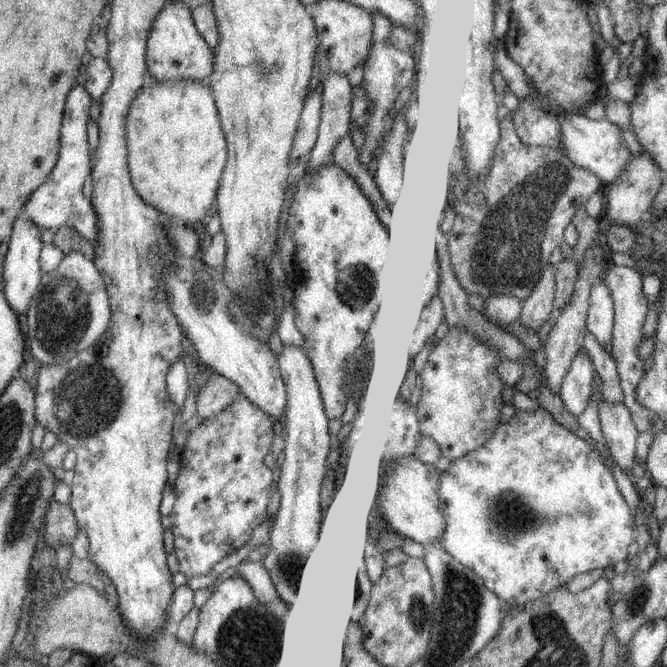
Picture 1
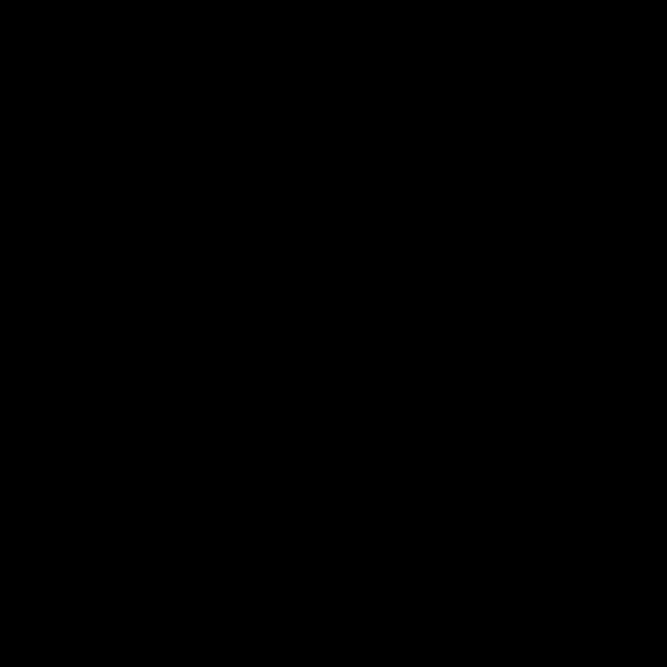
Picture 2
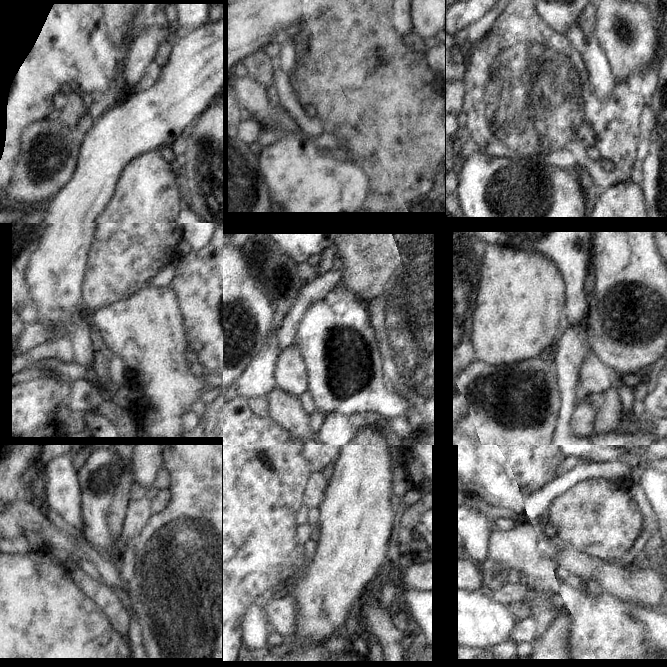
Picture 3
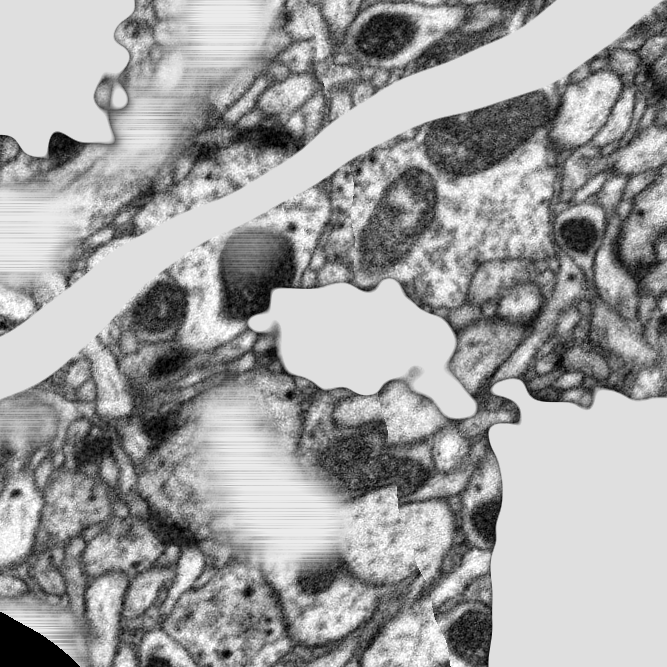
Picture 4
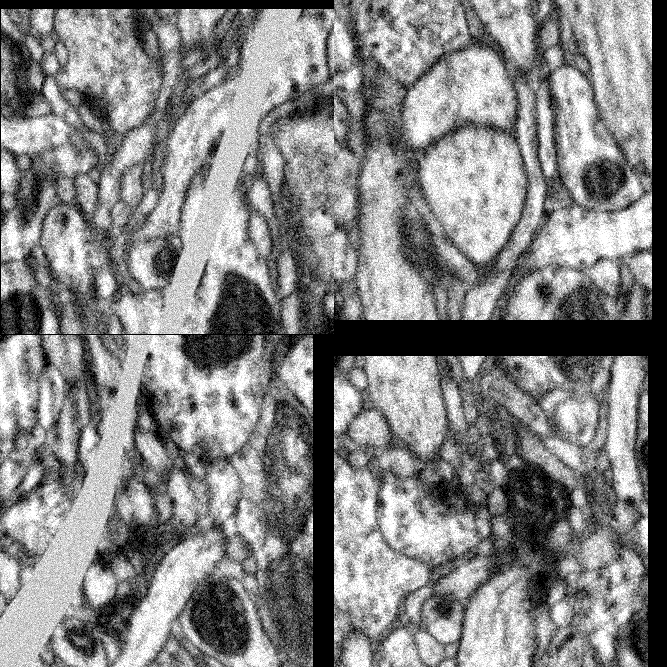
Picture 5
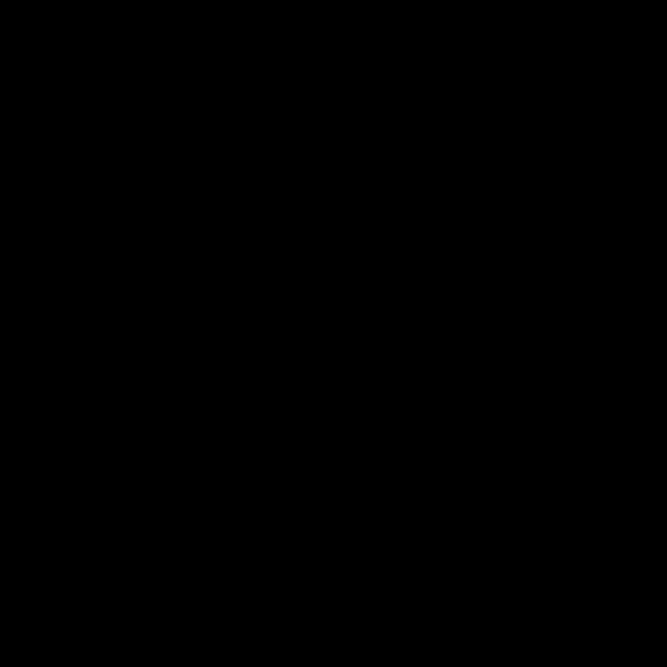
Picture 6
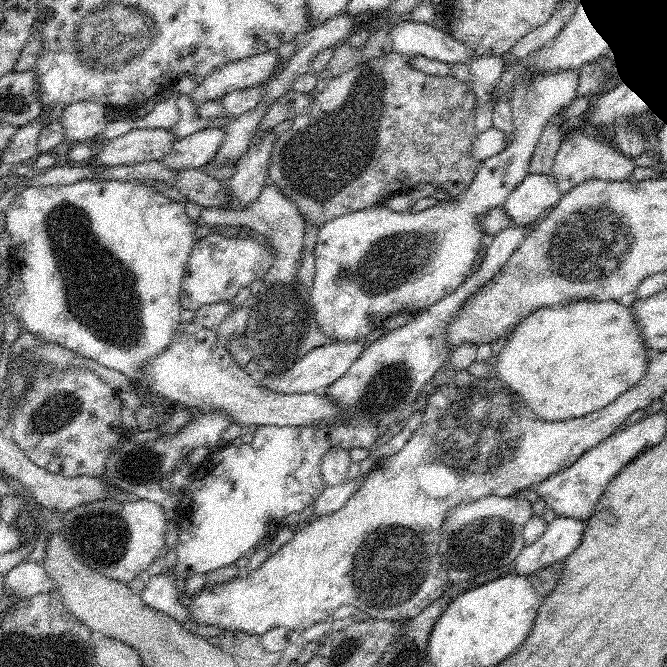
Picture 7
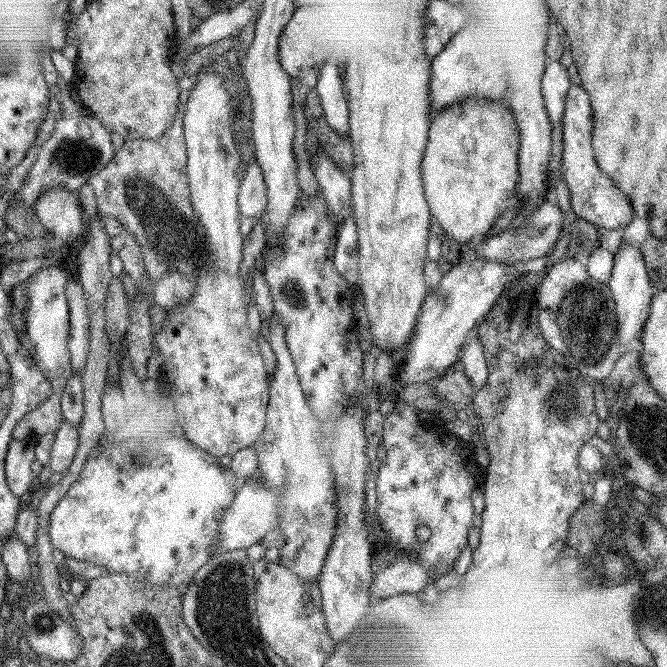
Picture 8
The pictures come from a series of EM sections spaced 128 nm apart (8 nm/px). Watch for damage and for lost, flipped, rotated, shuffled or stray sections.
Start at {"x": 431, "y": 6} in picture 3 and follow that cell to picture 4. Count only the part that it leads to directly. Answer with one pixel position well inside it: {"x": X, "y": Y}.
{"x": 104, "y": 599}

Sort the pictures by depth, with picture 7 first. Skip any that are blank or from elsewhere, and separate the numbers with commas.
7, 1, 8, 5, 4, 3

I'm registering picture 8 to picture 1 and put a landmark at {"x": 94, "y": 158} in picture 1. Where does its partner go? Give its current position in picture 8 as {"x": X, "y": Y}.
{"x": 557, "y": 161}

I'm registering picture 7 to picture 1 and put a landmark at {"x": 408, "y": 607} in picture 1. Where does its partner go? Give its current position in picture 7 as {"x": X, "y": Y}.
{"x": 72, "y": 420}

